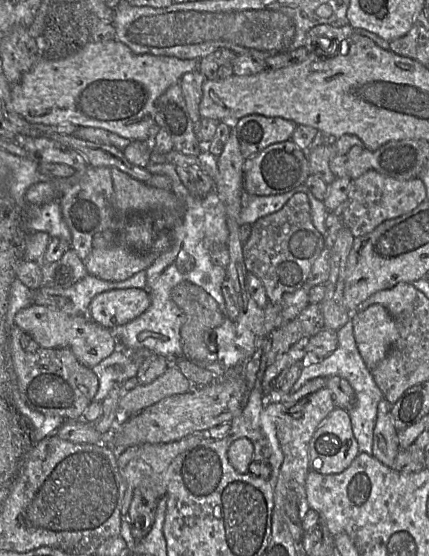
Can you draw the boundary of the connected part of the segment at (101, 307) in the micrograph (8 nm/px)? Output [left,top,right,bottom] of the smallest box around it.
[88,289,150,330]

